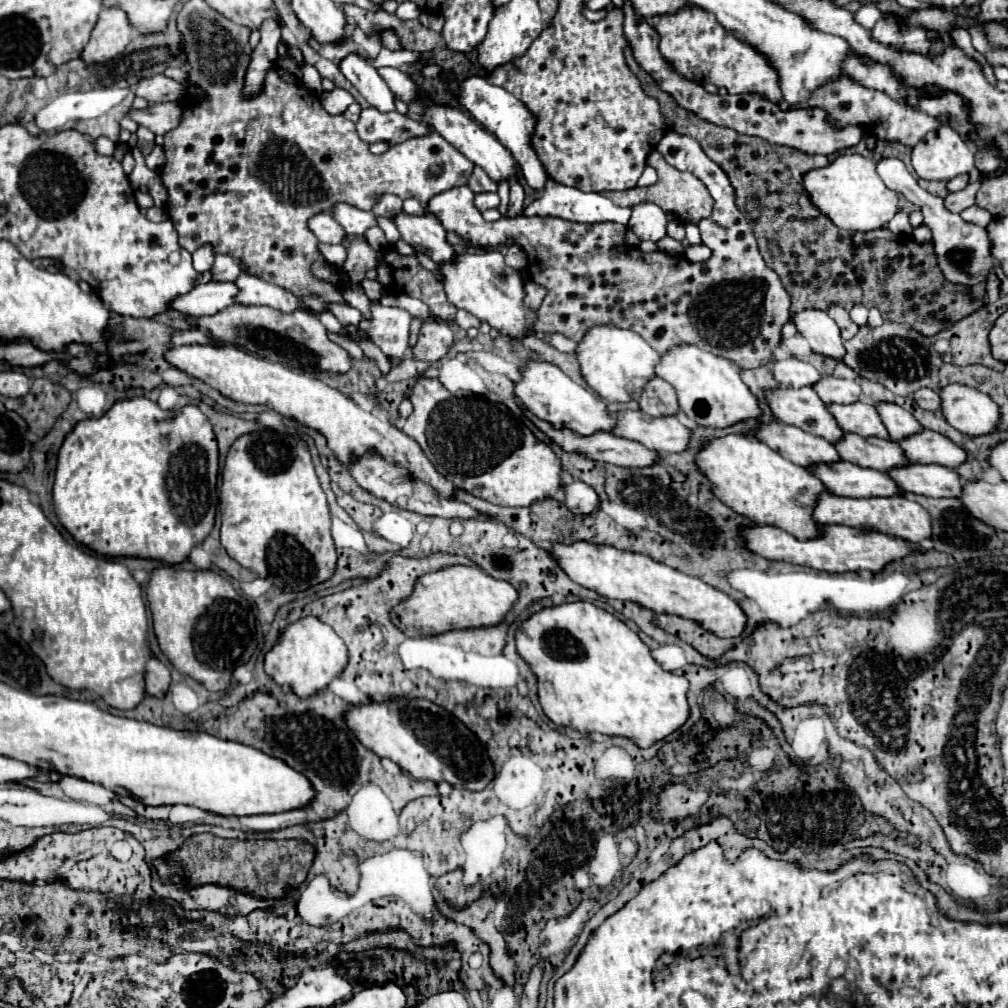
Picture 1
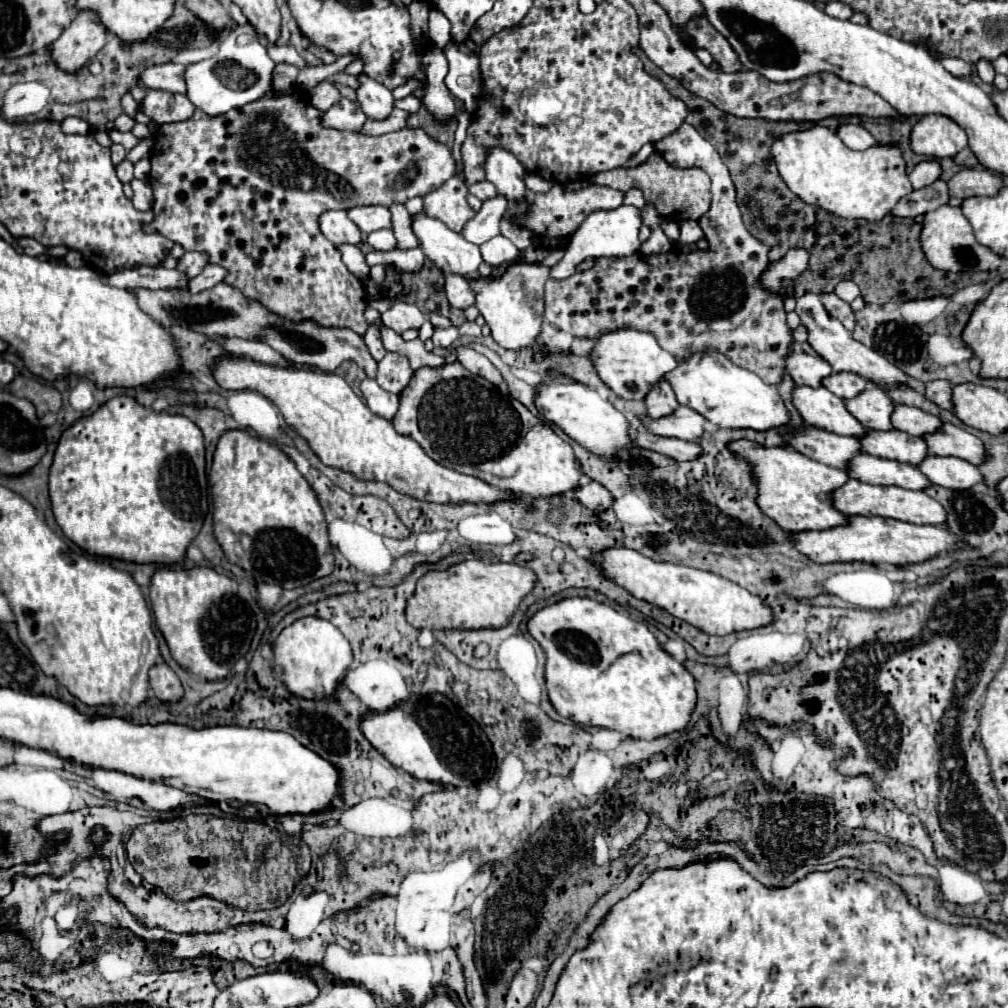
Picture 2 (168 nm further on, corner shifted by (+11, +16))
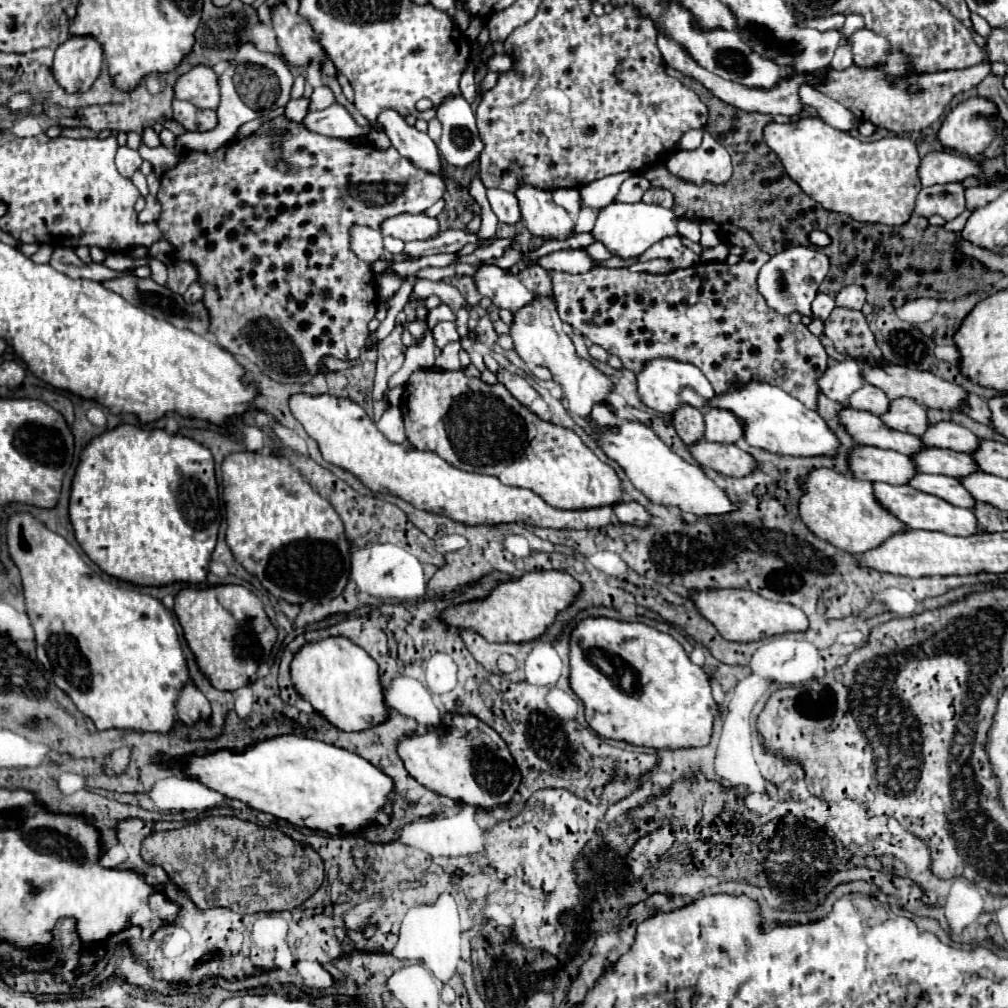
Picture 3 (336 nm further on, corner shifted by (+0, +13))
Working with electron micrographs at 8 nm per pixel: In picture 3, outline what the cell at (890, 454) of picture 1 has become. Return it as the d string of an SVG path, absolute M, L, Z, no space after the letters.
M929 447L911 457L917 463L917 469L921 473L937 473L937 475L949 475L949 477L961 479L961 475L971 475L973 471L979 471L971 455L949 451L949 449Z

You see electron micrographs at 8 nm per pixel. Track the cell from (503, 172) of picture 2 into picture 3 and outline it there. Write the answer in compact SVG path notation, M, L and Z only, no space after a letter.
M523 185L515 191L515 197L519 199L523 223L535 237L567 239L575 235L575 221L563 207L553 201L551 191Z

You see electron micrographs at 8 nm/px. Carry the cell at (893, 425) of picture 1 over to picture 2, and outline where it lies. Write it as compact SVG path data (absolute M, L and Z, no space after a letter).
M896 404L890 420L892 420L896 430L908 432L910 436L916 436L916 438L930 434L930 432L936 432L942 424L940 418L936 418L928 412L922 412L920 408L906 406L906 404Z

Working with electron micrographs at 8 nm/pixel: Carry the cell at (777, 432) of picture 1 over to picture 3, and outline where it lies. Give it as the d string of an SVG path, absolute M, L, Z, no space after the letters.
M857 445L849 457L851 473L857 479L865 479L871 483L883 481L891 485L905 485L913 475L917 475L917 465L909 455L901 455L897 451L887 451L879 447Z

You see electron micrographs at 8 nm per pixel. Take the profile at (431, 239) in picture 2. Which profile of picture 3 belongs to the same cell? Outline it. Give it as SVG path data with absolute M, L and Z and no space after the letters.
M483 265L473 279L479 293L489 297L497 309L517 311L517 307L523 307L535 299L533 293L521 285L517 275L511 275L495 265Z

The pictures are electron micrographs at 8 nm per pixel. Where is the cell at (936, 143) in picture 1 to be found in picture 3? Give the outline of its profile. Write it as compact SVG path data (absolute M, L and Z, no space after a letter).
M975 95L975 97L969 97L967 101L959 103L955 109L951 109L951 113L945 117L945 121L941 125L939 141L949 149L955 149L963 155L975 157L975 155L981 155L989 147L999 125L1001 125L1001 117L999 117L997 105L987 97Z

